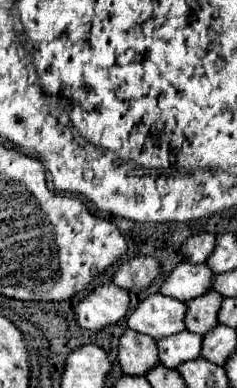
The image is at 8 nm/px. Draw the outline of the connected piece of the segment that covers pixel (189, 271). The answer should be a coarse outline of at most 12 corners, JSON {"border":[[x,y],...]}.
{"border":[[185,260],[163,282],[161,294],[181,302],[213,290],[215,272]]}

